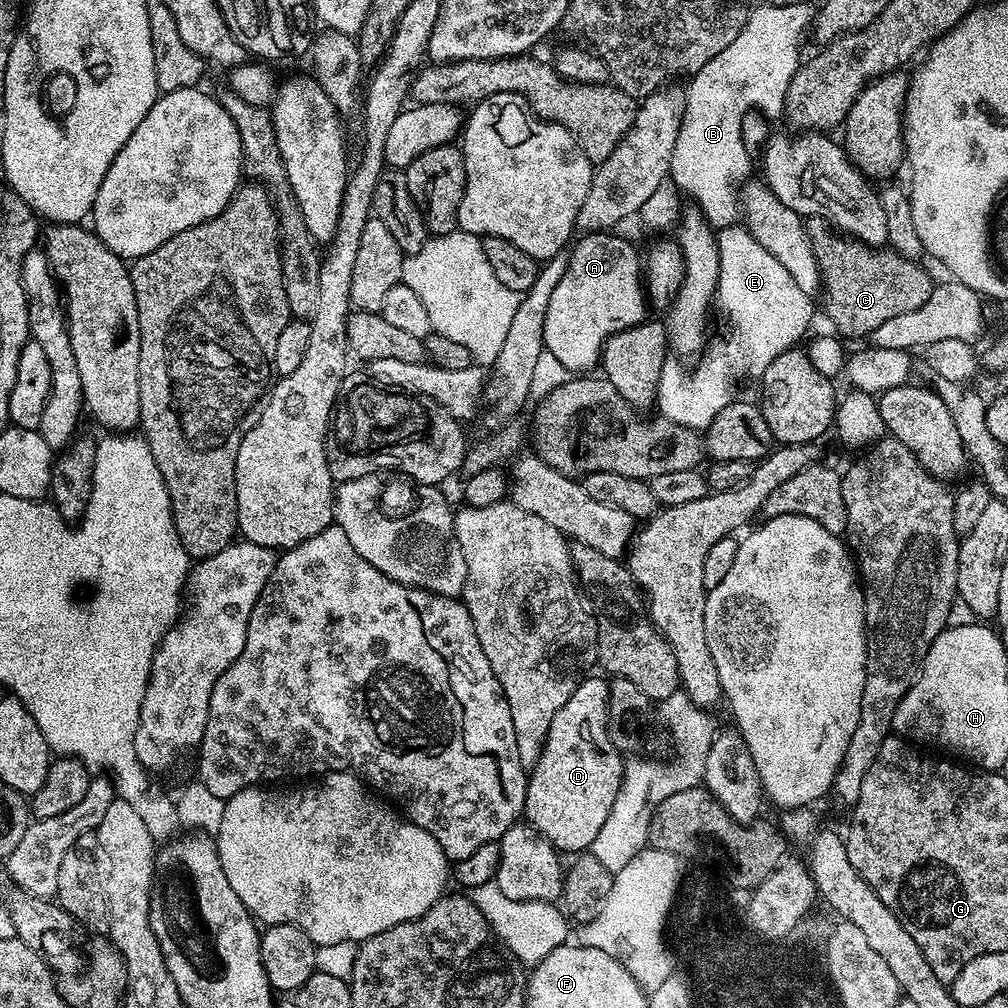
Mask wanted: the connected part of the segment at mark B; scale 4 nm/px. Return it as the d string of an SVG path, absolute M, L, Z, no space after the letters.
M765 3L762 8L753 7L748 14L748 21L746 26L742 26L742 34L738 34L738 38L734 38L734 42L730 42L726 49L722 50L721 54L712 58L710 62L706 62L706 65L702 70L693 73L693 76L689 79L690 84L685 89L685 102L684 102L684 114L682 122L679 126L678 138L675 139L674 154L671 156L671 166L669 168L669 177L675 182L676 187L680 189L681 193L685 197L690 196L691 200L704 217L708 220L708 224L714 230L731 227L740 215L740 196L735 187L742 181L744 181L750 174L752 168L750 162L752 162L752 156L747 152L744 142L742 140L742 120L744 120L745 114L750 111L760 111L767 117L773 118L774 115L783 113L785 109L787 90L790 86L791 79L794 78L796 69L800 67L802 63L802 57L800 57L800 35L804 32L804 16L802 13L801 5L782 5L776 7Z

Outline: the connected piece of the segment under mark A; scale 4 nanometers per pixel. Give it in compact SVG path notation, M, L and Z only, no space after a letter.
M611 231L589 232L581 235L581 240L577 239L571 245L566 274L559 279L558 286L550 297L550 304L546 306L544 346L547 355L555 363L566 366L572 374L591 373L592 367L596 368L601 363L601 352L608 339L620 331L643 324L649 315L647 312L650 311L650 304L645 295L641 253L636 253L636 248L630 241L612 235L616 234Z

